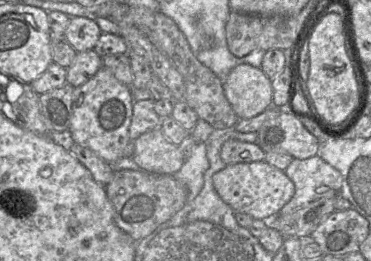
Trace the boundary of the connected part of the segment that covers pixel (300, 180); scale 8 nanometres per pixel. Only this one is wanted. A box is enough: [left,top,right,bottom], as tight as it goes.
[279,155,342,214]

